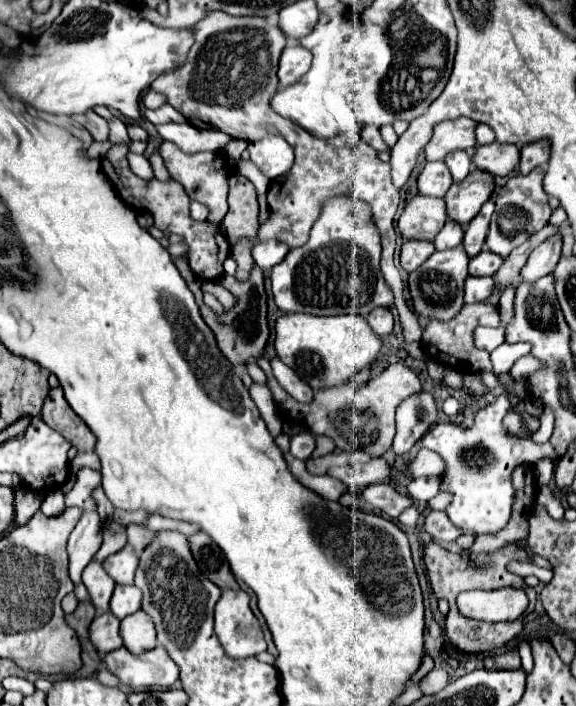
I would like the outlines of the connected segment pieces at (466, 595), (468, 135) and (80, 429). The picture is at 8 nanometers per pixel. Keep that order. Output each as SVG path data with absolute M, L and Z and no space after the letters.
M502 588L502 590L472 590L462 592L456 598L458 610L467 618L486 622L516 620L524 614L528 606L528 596L524 590Z
M464 116L436 124L434 134L424 148L426 160L444 160L444 156L448 152L474 148L476 146L474 126L476 126L476 122L470 118L464 118Z
M60 386L50 390L48 400L44 402L44 408L42 408L42 420L52 430L60 432L72 446L78 448L76 458L70 462L70 468L74 474L84 466L92 470L100 470L100 460L94 452L96 436L84 424L84 420L70 408L70 404L64 400Z

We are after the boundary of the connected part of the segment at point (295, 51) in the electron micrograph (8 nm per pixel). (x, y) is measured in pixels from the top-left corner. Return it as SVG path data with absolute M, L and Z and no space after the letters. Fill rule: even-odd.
M290 44L282 50L280 56L280 68L278 68L278 78L280 78L280 86L290 86L294 82L298 82L312 64L312 52L306 50L300 44Z

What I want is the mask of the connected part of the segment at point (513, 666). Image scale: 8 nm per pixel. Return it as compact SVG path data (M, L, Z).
M516 650L488 656L488 658L484 658L484 668L486 670L518 670L520 668L520 656Z

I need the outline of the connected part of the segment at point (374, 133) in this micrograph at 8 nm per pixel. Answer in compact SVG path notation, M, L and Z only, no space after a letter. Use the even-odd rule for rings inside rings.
M366 126L364 130L362 130L362 140L366 142L366 144L370 144L376 152L382 152L382 150L390 150L386 144L384 144L384 140L380 138L380 130L378 128L372 128L372 126Z

